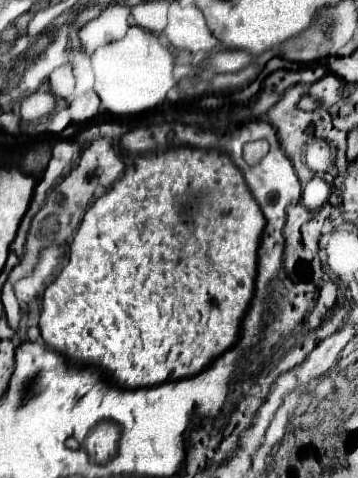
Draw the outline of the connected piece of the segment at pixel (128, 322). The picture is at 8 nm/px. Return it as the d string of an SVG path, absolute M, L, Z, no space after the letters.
M173 147L167 151L153 151L153 155L139 155L133 165L129 165L119 181L101 195L91 209L85 213L79 231L69 245L69 263L57 275L57 279L43 293L43 309L39 317L41 337L47 347L67 355L69 361L89 363L107 373L107 377L125 389L151 387L167 381L177 381L191 377L219 357L227 347L235 345L239 339L241 319L253 297L253 283L257 275L257 249L263 233L263 213L255 203L241 171L223 151L205 151L193 147Z

